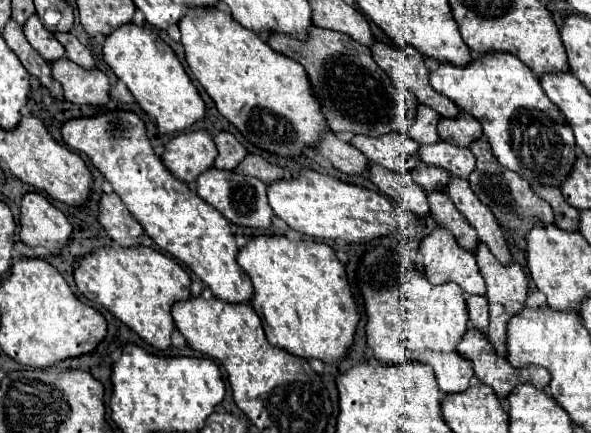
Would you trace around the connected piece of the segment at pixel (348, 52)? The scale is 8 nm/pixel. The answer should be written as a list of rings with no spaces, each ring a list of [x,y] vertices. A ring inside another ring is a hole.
[[[310,26],[306,40],[286,38],[286,34],[270,34],[266,42],[276,52],[300,62],[306,68],[306,74],[310,78],[310,90],[316,102],[320,102],[320,110],[332,132],[382,136],[396,130],[388,118],[394,108],[390,92],[396,92],[396,86],[372,60],[368,46],[354,42],[342,32],[318,26]]]

